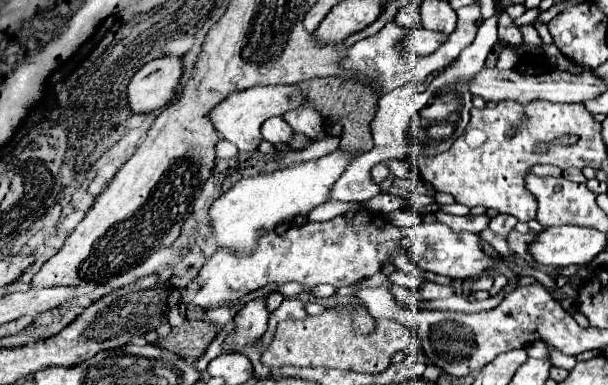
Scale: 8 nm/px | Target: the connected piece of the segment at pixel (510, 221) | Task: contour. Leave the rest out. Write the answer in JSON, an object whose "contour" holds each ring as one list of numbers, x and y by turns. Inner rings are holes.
{"contour":[[497,215,497,217,493,217,493,219,491,219,489,229,491,229,493,233,503,235,503,237,507,239,509,231,511,231,515,225,517,225,517,219,515,219,515,217,511,217,511,215]]}

